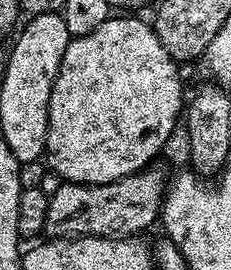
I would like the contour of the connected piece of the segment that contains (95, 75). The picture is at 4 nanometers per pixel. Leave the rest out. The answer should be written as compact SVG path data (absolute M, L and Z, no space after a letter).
M107 17L92 32L71 37L64 60L60 60L60 72L54 81L48 106L48 140L44 158L49 169L62 177L63 183L99 186L147 169L173 136L174 125L177 122L179 125L184 110L179 63L164 48L153 25L138 18L114 17Z

